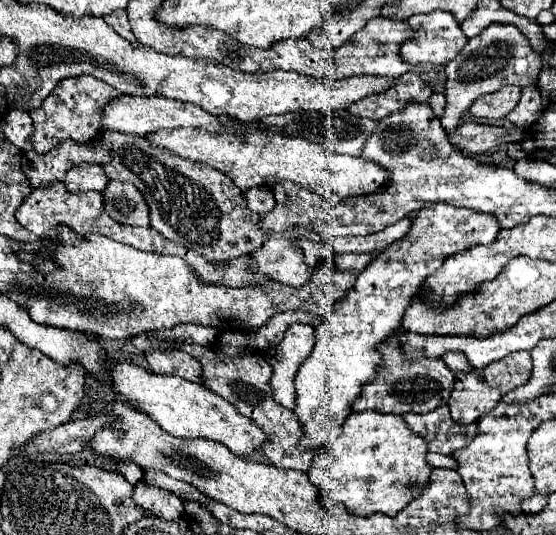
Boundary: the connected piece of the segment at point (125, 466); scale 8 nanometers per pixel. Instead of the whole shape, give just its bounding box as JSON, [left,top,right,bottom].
[119,462,143,484]

